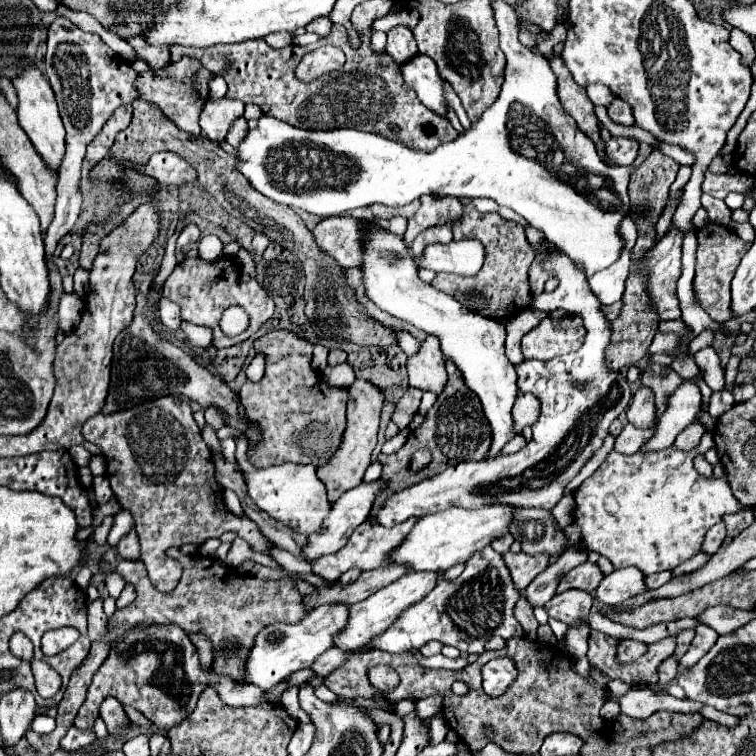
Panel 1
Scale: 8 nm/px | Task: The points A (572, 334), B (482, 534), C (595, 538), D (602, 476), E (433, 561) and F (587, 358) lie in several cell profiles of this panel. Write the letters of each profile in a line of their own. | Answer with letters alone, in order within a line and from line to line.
A
B E
C D
F

